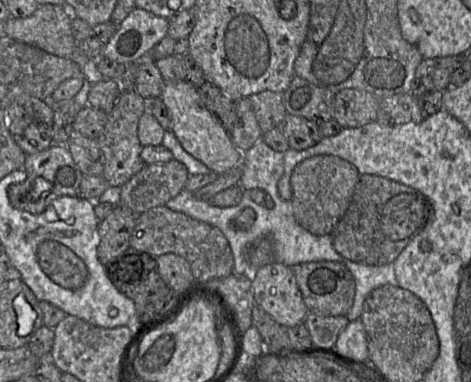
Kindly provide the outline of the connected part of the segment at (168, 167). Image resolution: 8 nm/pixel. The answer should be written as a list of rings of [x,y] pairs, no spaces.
[[[176,159],[164,163],[145,164],[120,187],[120,204],[137,213],[165,206],[185,189],[189,177],[186,166]]]

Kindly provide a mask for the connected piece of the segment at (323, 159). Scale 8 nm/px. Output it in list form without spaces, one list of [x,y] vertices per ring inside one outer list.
[[[318,155],[299,163],[290,178],[290,202],[297,223],[313,235],[331,235],[350,204],[359,177],[353,164],[334,155]]]

